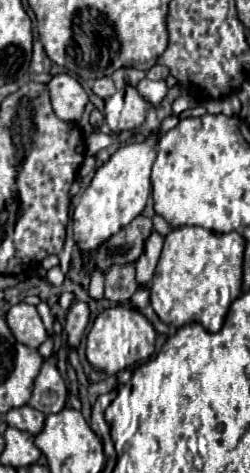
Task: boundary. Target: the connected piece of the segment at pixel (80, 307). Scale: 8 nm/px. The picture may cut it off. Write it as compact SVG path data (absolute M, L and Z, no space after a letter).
M74 302L68 310L66 316L66 324L64 330L68 334L68 348L78 348L80 346L80 338L86 332L88 326L88 304L86 302Z

